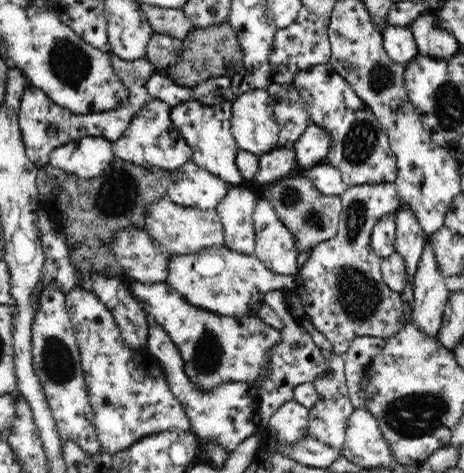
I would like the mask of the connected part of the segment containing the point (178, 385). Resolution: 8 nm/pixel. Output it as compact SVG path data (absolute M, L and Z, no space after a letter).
M147 315L146 318L148 318L148 346L146 346L146 350L159 361L170 390L180 401L189 418L190 431L201 440L201 444L215 442L230 453L240 442L250 438L252 432L260 430L261 401L254 384L228 381L214 386L209 391L198 389L198 385L192 383L192 380L186 375L184 358L182 358L180 349L176 347L176 343L172 342L168 333L152 316Z

